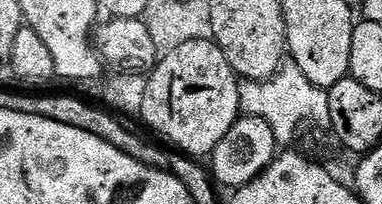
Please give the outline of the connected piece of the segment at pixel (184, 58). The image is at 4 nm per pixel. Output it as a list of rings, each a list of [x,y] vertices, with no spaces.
[[[212,38],[188,41],[164,55],[147,79],[140,121],[162,134],[164,141],[182,154],[212,155],[241,114],[241,82]]]

